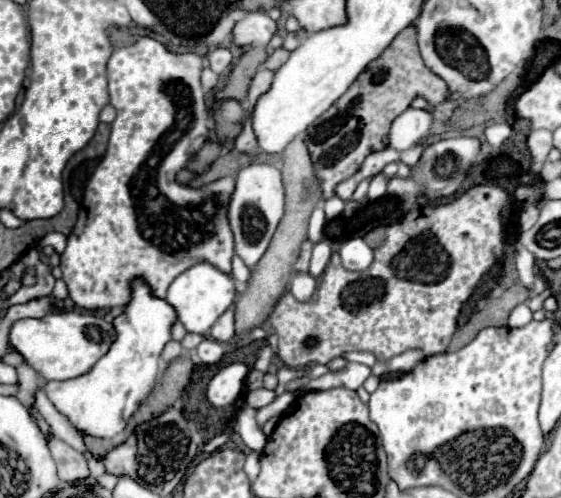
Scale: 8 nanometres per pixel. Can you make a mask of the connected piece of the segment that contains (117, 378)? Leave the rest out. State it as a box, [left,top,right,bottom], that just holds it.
[45,277,175,439]

